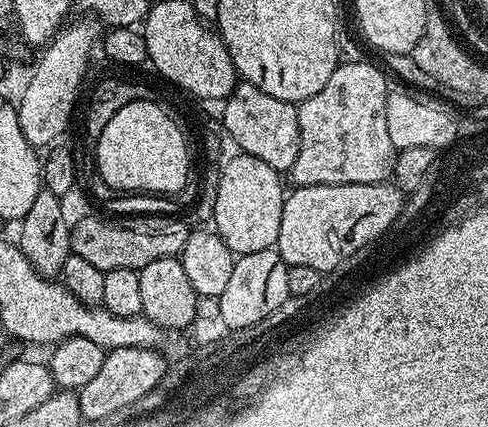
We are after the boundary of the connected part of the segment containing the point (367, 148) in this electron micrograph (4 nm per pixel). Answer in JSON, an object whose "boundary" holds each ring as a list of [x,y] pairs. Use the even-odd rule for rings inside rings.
{"boundary":[[[369,60],[339,64],[320,91],[296,106],[300,147],[290,171],[293,187],[374,184],[393,177],[398,151],[386,129],[389,75],[379,68]]]}

